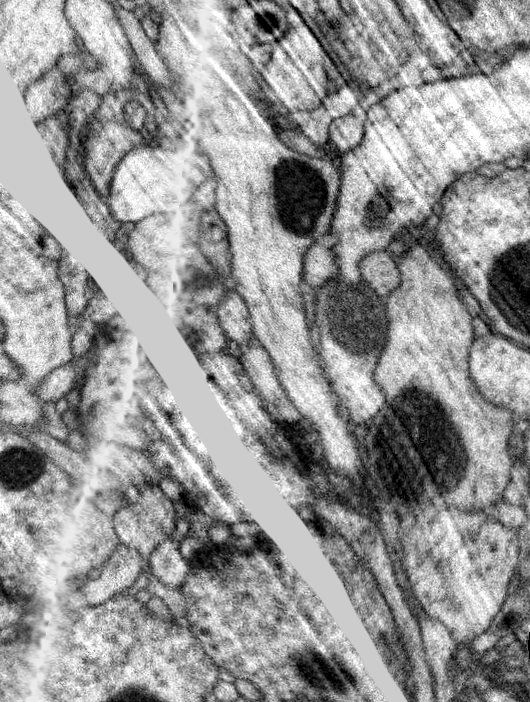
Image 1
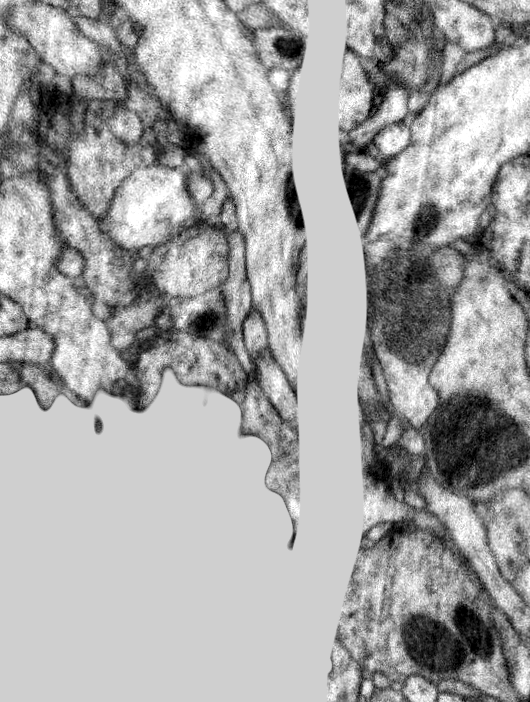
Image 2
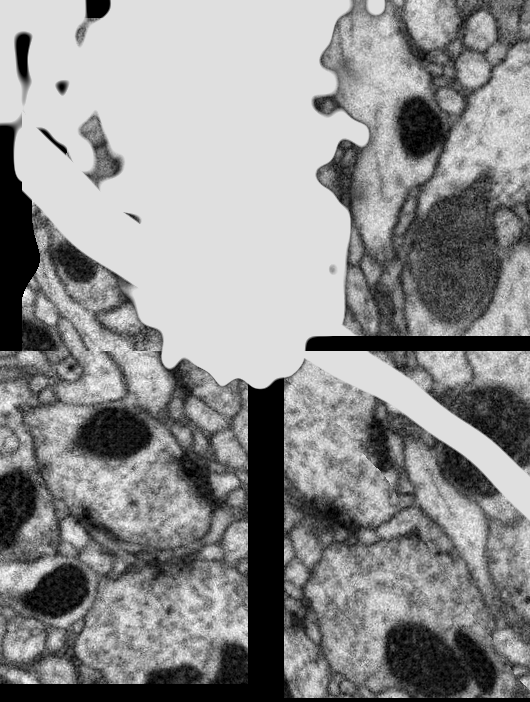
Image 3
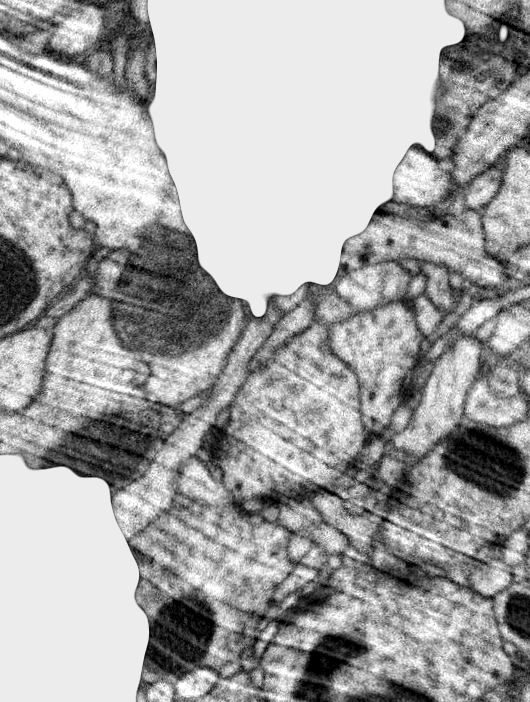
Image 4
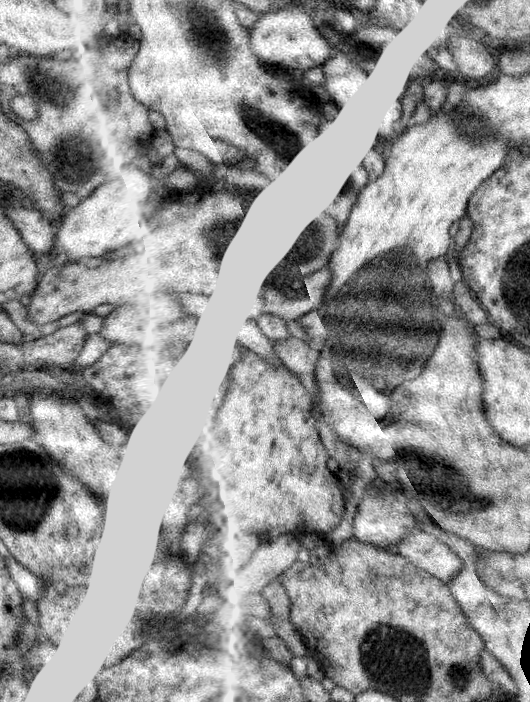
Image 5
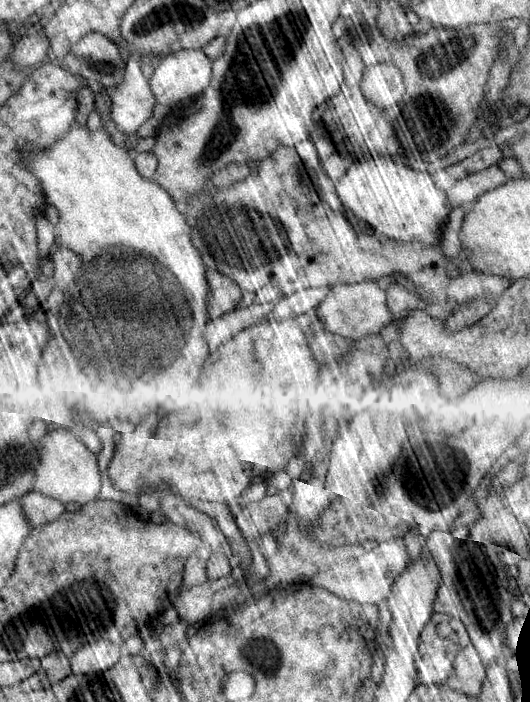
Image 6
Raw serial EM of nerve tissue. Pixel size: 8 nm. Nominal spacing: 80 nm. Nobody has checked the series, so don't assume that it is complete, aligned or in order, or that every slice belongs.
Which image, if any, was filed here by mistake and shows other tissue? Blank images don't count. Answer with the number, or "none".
none

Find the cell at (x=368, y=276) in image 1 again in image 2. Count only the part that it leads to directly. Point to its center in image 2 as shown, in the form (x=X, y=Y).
(x=448, y=264)

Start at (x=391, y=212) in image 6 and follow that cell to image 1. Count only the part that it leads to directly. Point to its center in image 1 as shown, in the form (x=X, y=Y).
(x=145, y=182)

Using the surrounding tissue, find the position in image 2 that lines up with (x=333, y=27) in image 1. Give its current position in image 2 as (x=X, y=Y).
(x=374, y=52)

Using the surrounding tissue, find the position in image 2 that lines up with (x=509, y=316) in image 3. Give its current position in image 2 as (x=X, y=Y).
(x=475, y=345)

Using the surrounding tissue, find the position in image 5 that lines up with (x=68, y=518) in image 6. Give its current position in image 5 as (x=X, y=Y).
(x=400, y=562)

